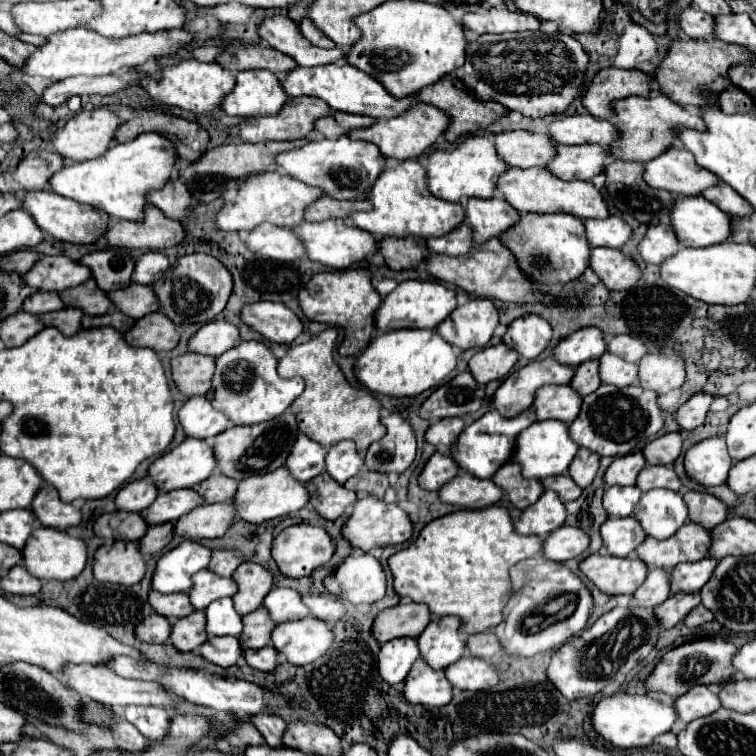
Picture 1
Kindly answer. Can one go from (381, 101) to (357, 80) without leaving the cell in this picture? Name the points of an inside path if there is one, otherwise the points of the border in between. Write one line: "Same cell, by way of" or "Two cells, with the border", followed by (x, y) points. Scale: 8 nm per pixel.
Same cell, by way of (379, 93)

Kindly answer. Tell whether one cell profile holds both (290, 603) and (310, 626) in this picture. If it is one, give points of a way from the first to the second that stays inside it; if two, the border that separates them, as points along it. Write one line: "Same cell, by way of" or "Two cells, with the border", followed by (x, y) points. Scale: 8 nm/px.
Two cells, with the border (278, 624), (288, 623), (289, 621), (296, 621), (299, 619), (305, 619), (305, 617), (311, 616)

